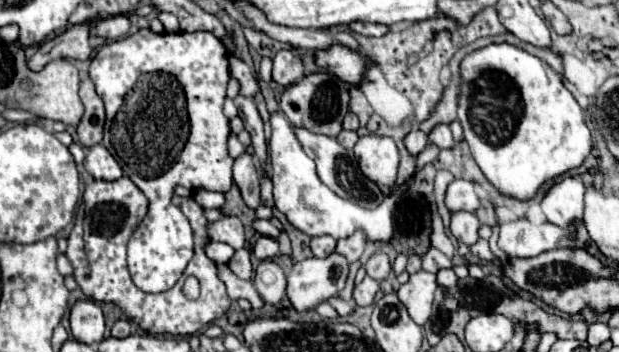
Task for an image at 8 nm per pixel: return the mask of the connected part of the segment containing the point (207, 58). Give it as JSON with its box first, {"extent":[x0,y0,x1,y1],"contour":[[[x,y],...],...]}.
{"extent":[89,30,233,294],"contour":[[[139,30],[133,36],[107,42],[91,60],[89,76],[97,94],[105,102],[107,112],[103,144],[149,200],[149,212],[133,232],[127,246],[131,280],[143,292],[157,294],[169,290],[183,276],[183,270],[193,256],[193,232],[183,212],[171,204],[173,188],[181,184],[187,188],[229,192],[233,184],[233,160],[227,154],[229,120],[223,114],[223,100],[229,82],[227,58],[229,54],[221,40],[211,36],[211,32],[155,34],[151,30]]]}

